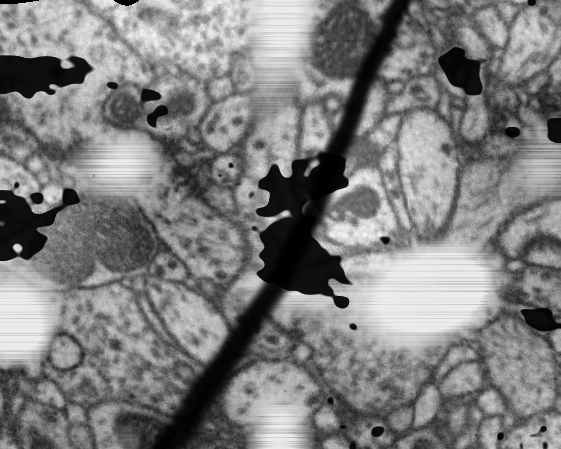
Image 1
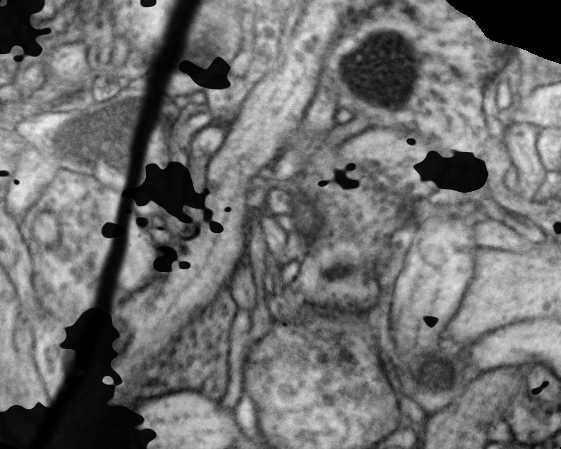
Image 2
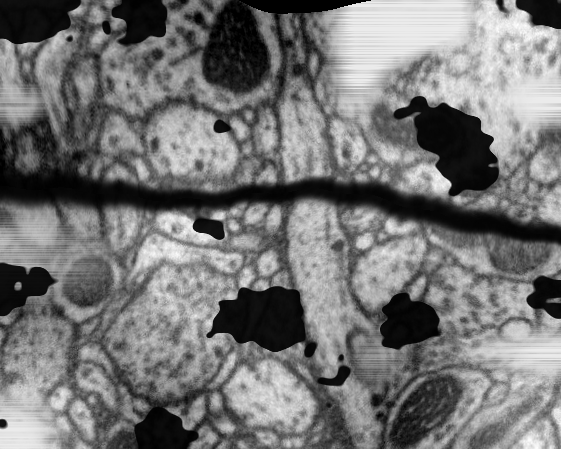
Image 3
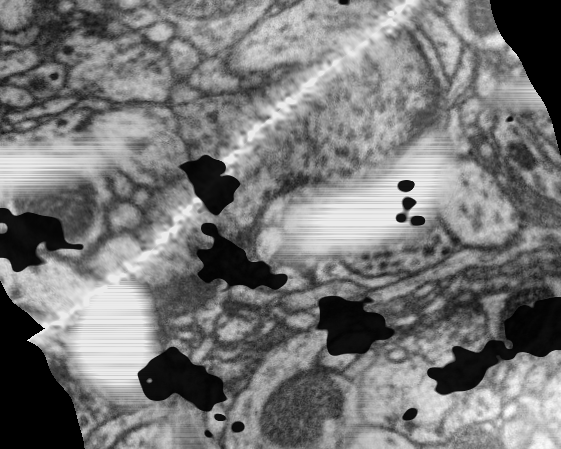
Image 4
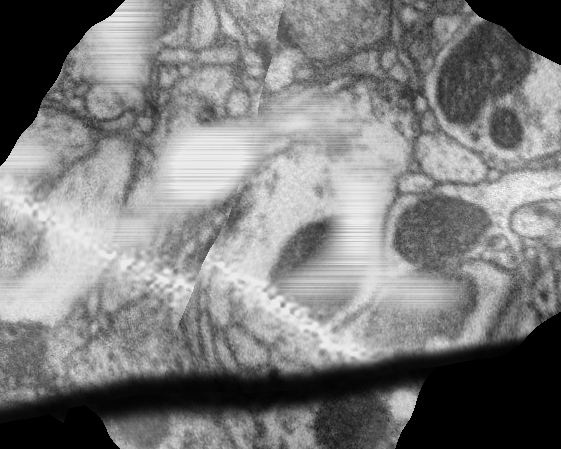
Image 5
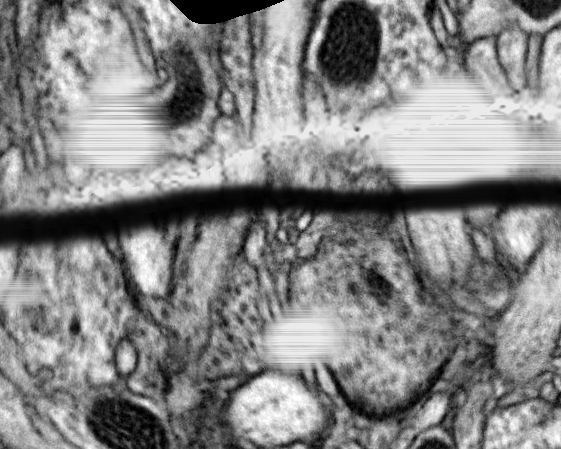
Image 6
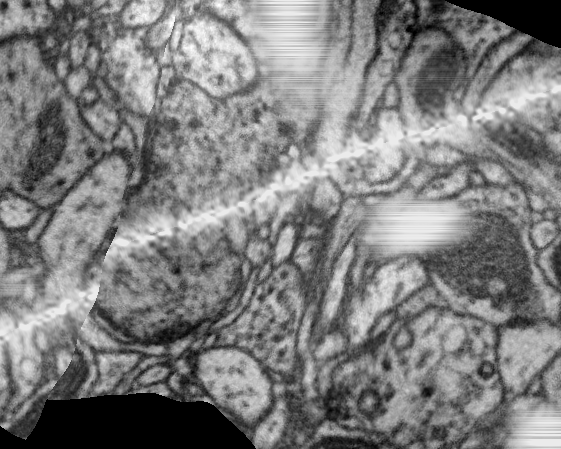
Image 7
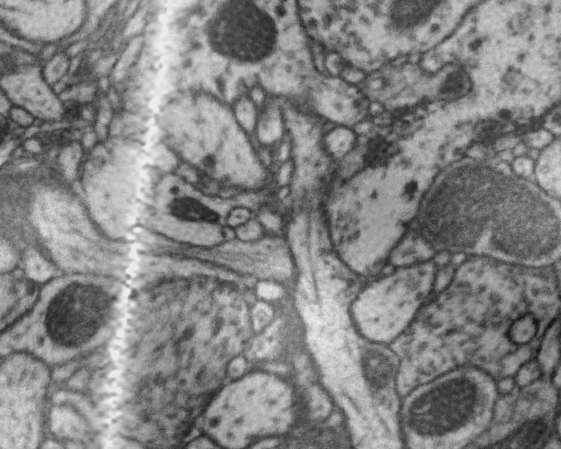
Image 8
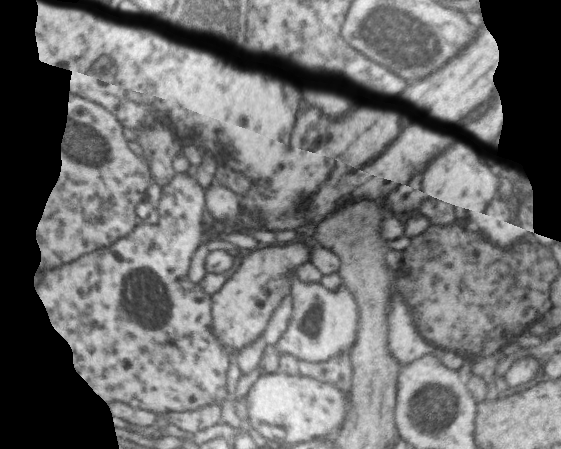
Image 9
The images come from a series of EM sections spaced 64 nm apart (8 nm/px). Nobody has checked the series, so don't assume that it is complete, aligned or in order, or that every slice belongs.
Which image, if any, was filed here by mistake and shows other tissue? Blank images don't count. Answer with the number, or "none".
5

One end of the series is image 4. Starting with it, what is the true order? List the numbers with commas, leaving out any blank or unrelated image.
4, 7, 6, 2, 3, 1, 8, 9

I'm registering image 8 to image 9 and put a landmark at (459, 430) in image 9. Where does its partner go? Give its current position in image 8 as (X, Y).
(35, 338)

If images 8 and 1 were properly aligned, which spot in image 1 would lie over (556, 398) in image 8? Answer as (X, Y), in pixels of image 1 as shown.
(21, 418)

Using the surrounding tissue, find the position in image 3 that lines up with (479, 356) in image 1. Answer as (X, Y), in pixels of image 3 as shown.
(72, 353)

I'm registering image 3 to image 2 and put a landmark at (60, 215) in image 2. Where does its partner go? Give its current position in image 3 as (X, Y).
(507, 319)

